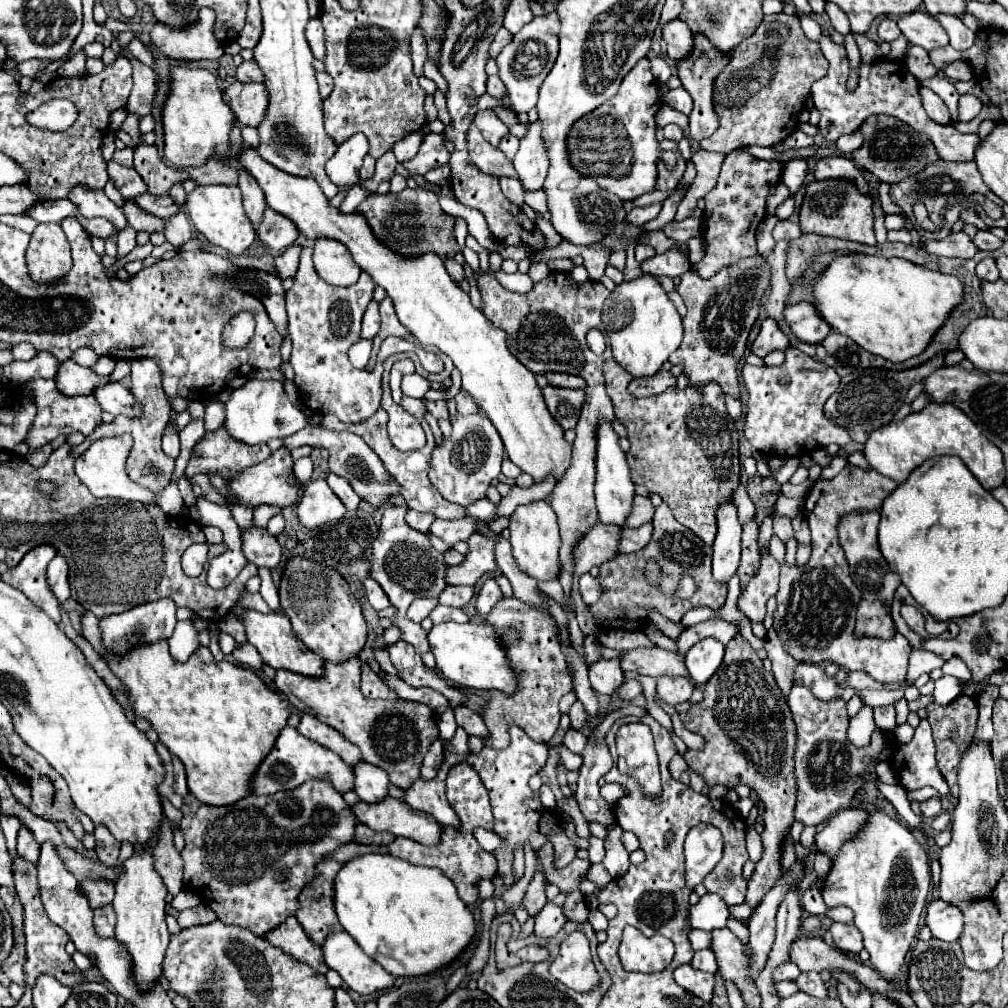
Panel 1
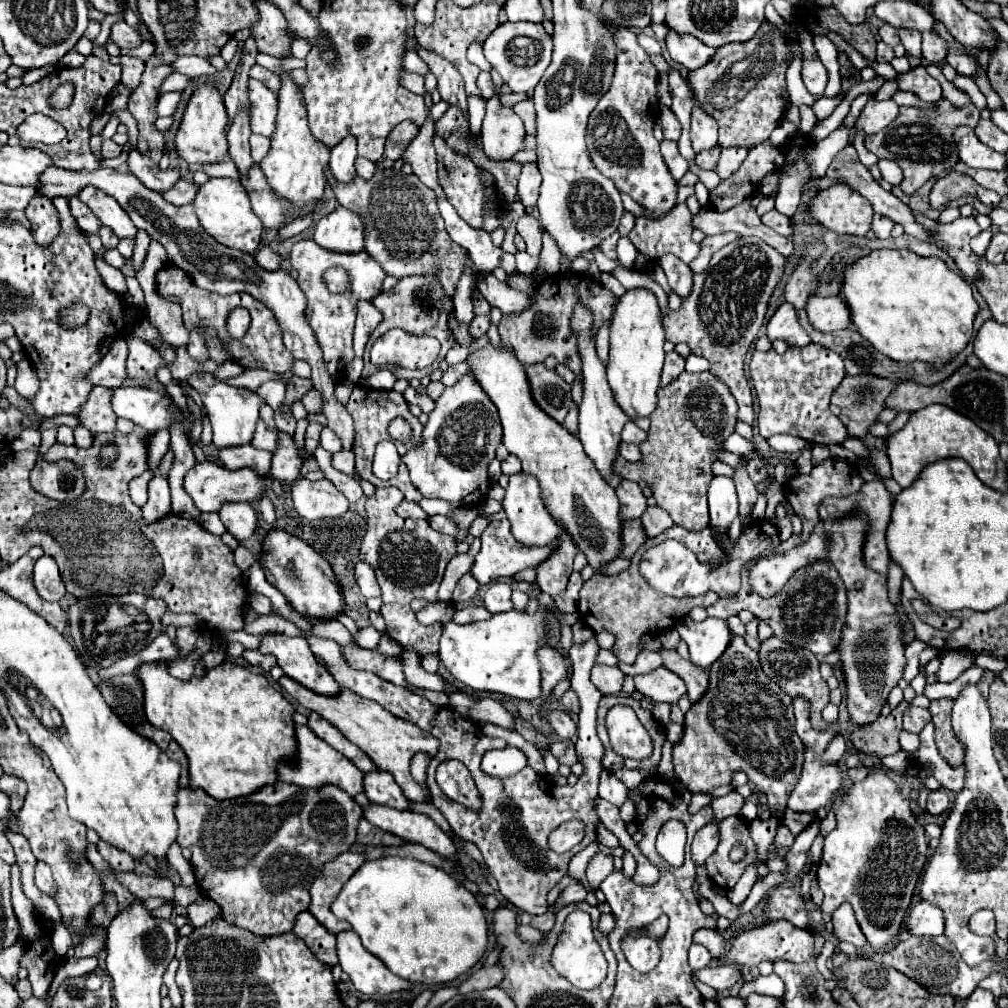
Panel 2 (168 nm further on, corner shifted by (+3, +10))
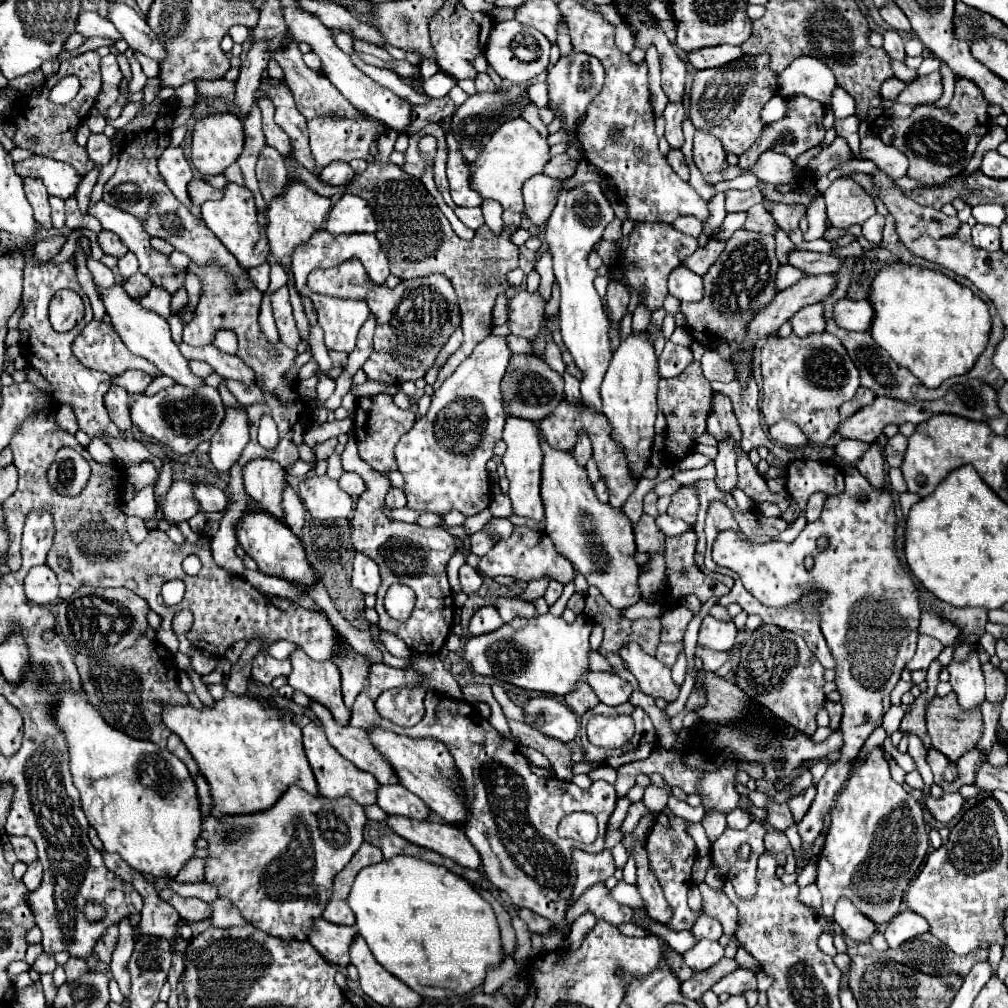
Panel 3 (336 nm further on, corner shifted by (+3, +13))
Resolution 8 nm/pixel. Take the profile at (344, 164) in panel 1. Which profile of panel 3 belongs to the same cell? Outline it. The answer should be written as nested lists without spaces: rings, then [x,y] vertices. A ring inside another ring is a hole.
[[[335,160],[331,162],[329,166],[323,168],[321,172],[321,180],[327,182],[327,184],[333,184],[333,186],[343,186],[345,182],[349,182],[351,178],[355,176],[353,168],[341,160]]]

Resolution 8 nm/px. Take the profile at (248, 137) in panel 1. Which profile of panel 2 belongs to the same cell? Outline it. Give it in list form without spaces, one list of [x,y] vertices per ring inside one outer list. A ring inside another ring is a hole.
[[[251,135],[251,157],[253,157],[253,163],[255,163],[255,165],[261,165],[263,155],[267,155],[269,147],[271,147],[269,137],[263,137],[263,135]]]

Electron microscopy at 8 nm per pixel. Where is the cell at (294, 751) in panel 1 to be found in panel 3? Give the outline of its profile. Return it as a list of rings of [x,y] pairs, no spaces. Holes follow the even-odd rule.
[[[309,722],[303,728],[303,742],[305,742],[305,754],[307,754],[307,760],[309,760],[311,770],[315,774],[317,788],[319,788],[321,796],[325,796],[325,798],[349,796],[355,802],[359,802],[361,806],[377,802],[375,792],[379,788],[379,782],[369,772],[355,768],[349,760],[343,760],[343,756],[339,756],[339,752],[335,752],[335,748],[331,748],[331,744],[327,744],[327,738],[323,736],[323,730],[319,728],[317,722]]]

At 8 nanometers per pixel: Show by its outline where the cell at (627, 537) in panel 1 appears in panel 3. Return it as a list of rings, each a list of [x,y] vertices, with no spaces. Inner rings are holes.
[[[659,514],[659,516],[655,518],[655,522],[657,522],[659,530],[661,530],[665,536],[679,536],[681,532],[687,532],[687,530],[689,530],[689,526],[687,526],[683,520],[671,518],[669,514]]]

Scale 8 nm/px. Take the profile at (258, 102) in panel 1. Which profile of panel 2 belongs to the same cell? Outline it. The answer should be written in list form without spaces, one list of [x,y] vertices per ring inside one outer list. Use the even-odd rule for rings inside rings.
[[[251,79],[249,81],[249,99],[251,99],[251,131],[271,137],[275,131],[275,115],[277,115],[277,97],[273,91],[263,87],[263,83]]]

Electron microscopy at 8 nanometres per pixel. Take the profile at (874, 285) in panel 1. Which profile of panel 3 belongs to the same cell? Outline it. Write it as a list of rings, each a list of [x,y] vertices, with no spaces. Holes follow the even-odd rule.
[[[905,262],[881,264],[879,272],[869,284],[867,300],[845,300],[845,298],[839,300],[833,308],[835,324],[845,330],[857,330],[857,332],[869,330],[873,340],[883,350],[887,350],[889,356],[897,364],[909,368],[927,388],[937,388],[943,380],[957,376],[957,374],[965,374],[973,366],[977,356],[983,352],[989,340],[991,316],[989,316],[987,304],[979,296],[975,296],[967,286],[945,276],[943,272],[929,270],[925,266],[915,266],[915,264],[905,264]]]

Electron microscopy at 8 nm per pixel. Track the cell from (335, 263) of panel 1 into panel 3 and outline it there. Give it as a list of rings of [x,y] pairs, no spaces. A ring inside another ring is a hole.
[[[343,194],[343,198],[331,208],[325,230],[331,234],[361,234],[375,232],[377,224],[367,202],[353,194]]]

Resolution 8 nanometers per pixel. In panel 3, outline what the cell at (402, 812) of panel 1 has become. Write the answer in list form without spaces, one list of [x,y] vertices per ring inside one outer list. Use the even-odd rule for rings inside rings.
[[[387,816],[387,826],[411,844],[439,852],[445,858],[451,858],[463,868],[477,868],[481,864],[479,852],[465,838],[461,826],[451,826],[445,822],[427,822],[411,820],[407,816]]]

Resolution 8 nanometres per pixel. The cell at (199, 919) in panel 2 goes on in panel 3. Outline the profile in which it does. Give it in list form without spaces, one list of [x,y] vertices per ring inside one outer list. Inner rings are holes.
[[[217,898],[217,900],[209,902],[209,906],[211,906],[209,922],[211,922],[211,926],[215,926],[215,928],[229,928],[229,926],[247,924],[247,920],[243,920],[243,918],[239,916],[239,910],[237,910],[229,900]]]

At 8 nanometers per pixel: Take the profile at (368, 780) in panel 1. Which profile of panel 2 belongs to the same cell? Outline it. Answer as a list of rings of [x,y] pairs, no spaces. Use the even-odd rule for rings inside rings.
[[[373,771],[365,775],[365,795],[375,805],[387,805],[399,811],[409,809],[409,799],[403,795],[401,787],[393,781],[389,773]]]

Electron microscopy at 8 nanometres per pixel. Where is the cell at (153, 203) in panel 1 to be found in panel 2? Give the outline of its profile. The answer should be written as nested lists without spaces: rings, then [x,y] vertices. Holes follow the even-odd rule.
[[[181,179],[173,189],[165,191],[163,197],[165,197],[169,203],[173,203],[173,205],[187,205],[187,203],[193,203],[197,191],[199,191],[199,185]]]

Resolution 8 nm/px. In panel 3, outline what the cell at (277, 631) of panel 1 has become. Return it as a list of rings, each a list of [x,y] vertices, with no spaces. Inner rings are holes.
[[[301,648],[289,656],[293,672],[289,674],[289,686],[305,692],[311,700],[327,706],[339,724],[349,724],[349,710],[341,698],[341,676],[333,664],[315,664]]]

